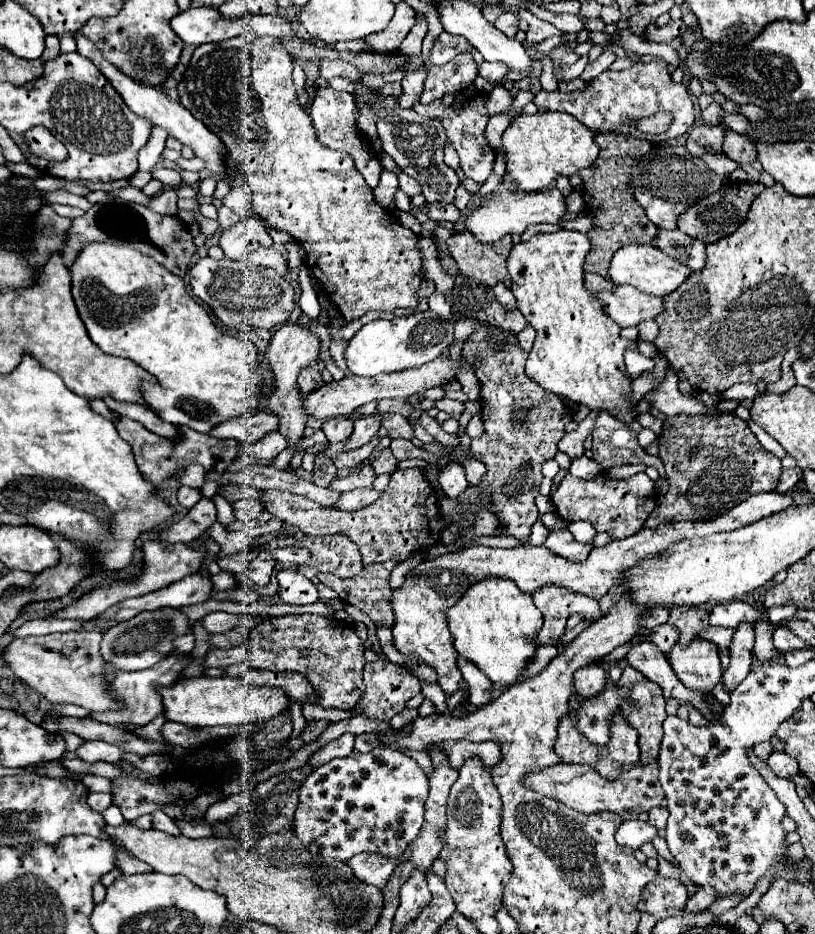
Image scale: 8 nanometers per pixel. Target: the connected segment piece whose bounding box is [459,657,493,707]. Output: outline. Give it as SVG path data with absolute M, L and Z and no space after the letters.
M459 657L459 669L463 673L463 679L469 685L469 703L473 707L483 707L483 705L491 703L493 683L471 661L465 661L463 657Z

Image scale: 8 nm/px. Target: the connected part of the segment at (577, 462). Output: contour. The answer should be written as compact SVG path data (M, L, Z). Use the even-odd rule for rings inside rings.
M583 455L583 457L573 459L573 463L569 467L569 473L579 477L579 479L593 479L597 473L601 473L601 467L593 459Z

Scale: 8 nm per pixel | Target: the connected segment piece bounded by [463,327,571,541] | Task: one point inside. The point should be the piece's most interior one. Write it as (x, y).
(523, 424)

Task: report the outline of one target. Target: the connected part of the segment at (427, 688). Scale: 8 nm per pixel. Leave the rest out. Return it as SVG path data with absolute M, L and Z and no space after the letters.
M421 681L422 694L425 698L428 698L435 705L439 713L447 712L446 699L447 696L443 693L443 690L438 683L428 684L425 681Z

